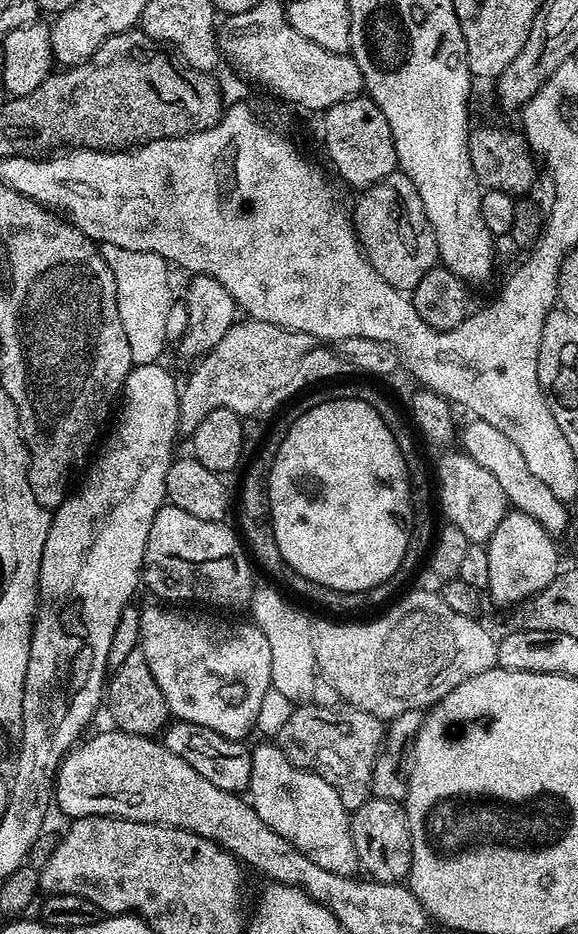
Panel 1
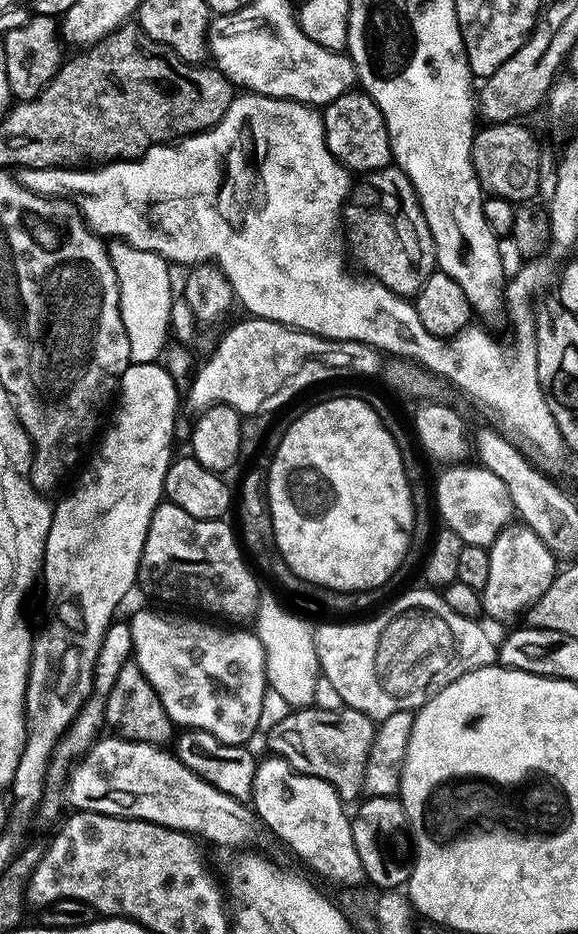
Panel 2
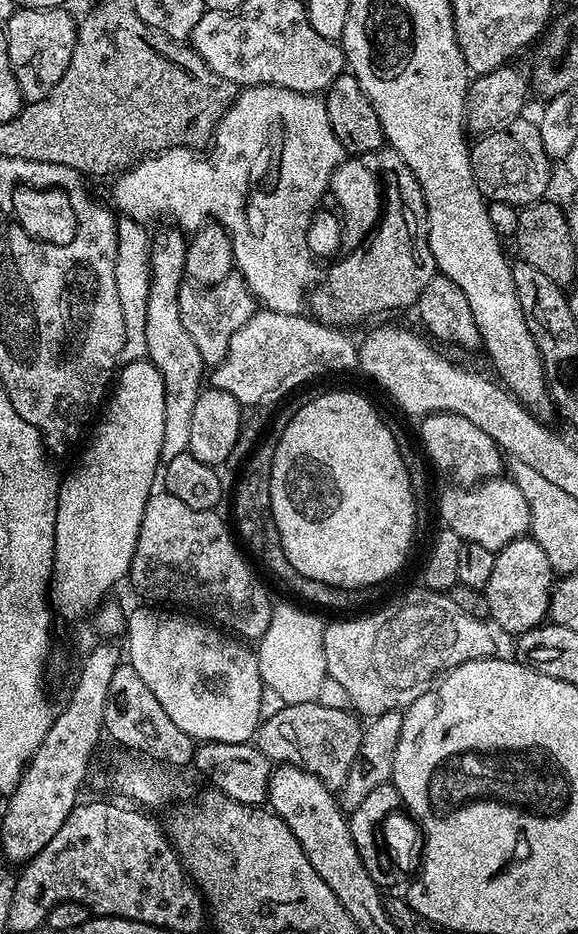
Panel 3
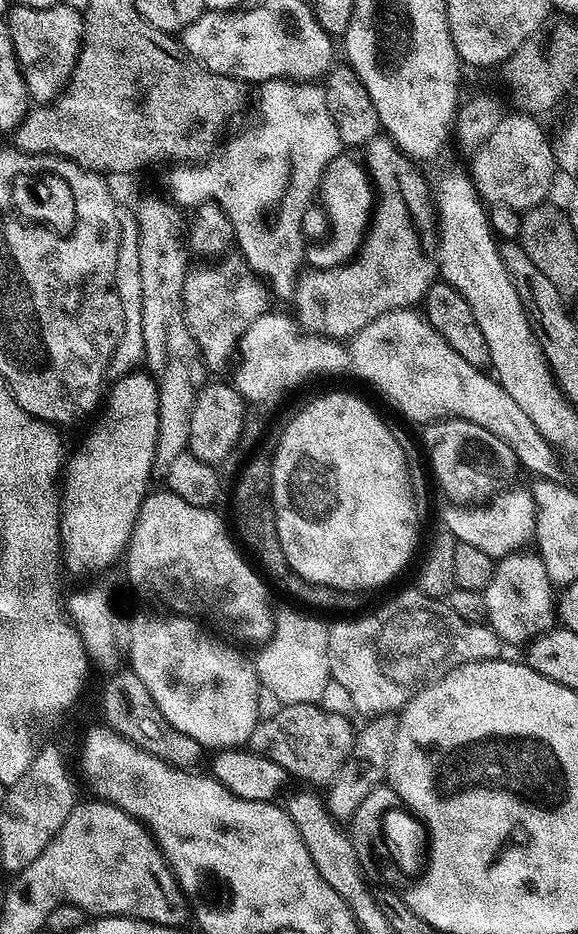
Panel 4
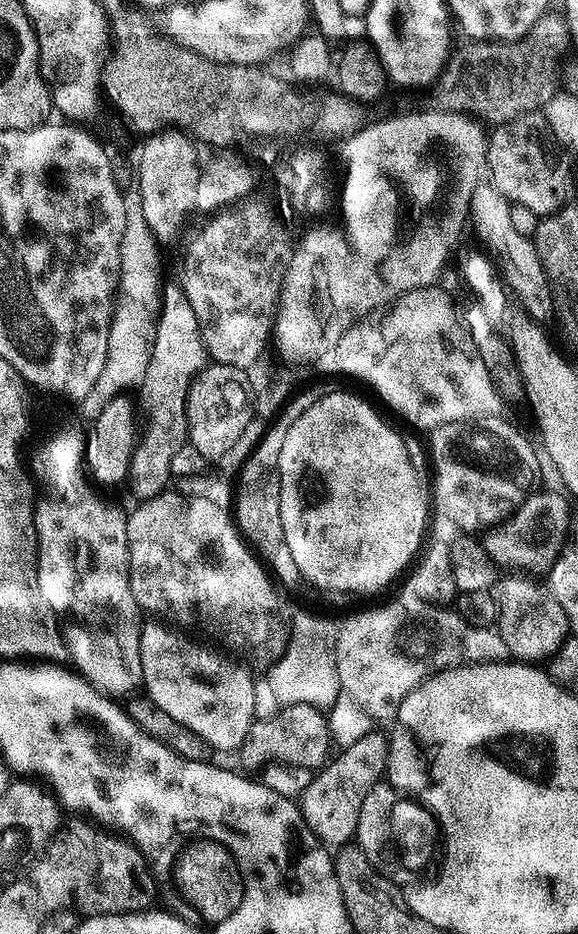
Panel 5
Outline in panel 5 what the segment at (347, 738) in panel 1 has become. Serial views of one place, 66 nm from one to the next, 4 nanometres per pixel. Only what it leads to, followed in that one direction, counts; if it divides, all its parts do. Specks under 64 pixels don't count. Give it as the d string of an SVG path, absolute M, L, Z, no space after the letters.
M289 704L281 707L272 718L253 720L246 738L239 746L238 755L246 767L255 770L261 770L268 764L320 770L329 759L328 742L330 744L328 718L321 709L309 704Z

